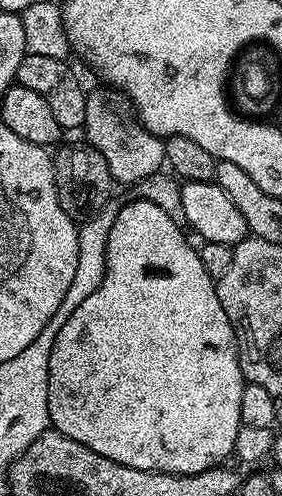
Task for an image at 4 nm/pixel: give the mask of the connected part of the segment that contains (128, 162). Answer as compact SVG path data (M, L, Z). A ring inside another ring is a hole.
M89 92L85 101L85 123L82 128L85 142L96 147L108 163L109 173L117 184L137 185L145 178L152 177L163 170L165 164L165 142L146 130L130 133L121 119L112 111L105 99L98 93Z

